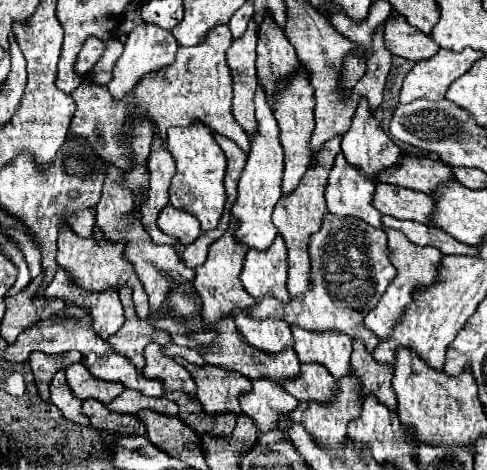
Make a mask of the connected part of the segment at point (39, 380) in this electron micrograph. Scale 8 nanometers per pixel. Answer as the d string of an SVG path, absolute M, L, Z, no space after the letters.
M69 350L69 352L63 352L63 354L33 352L29 356L29 364L31 364L31 370L35 374L35 384L37 384L37 390L39 390L43 400L49 398L49 384L51 384L53 374L61 368L67 368L75 362L81 362L81 358L83 356L77 350Z

